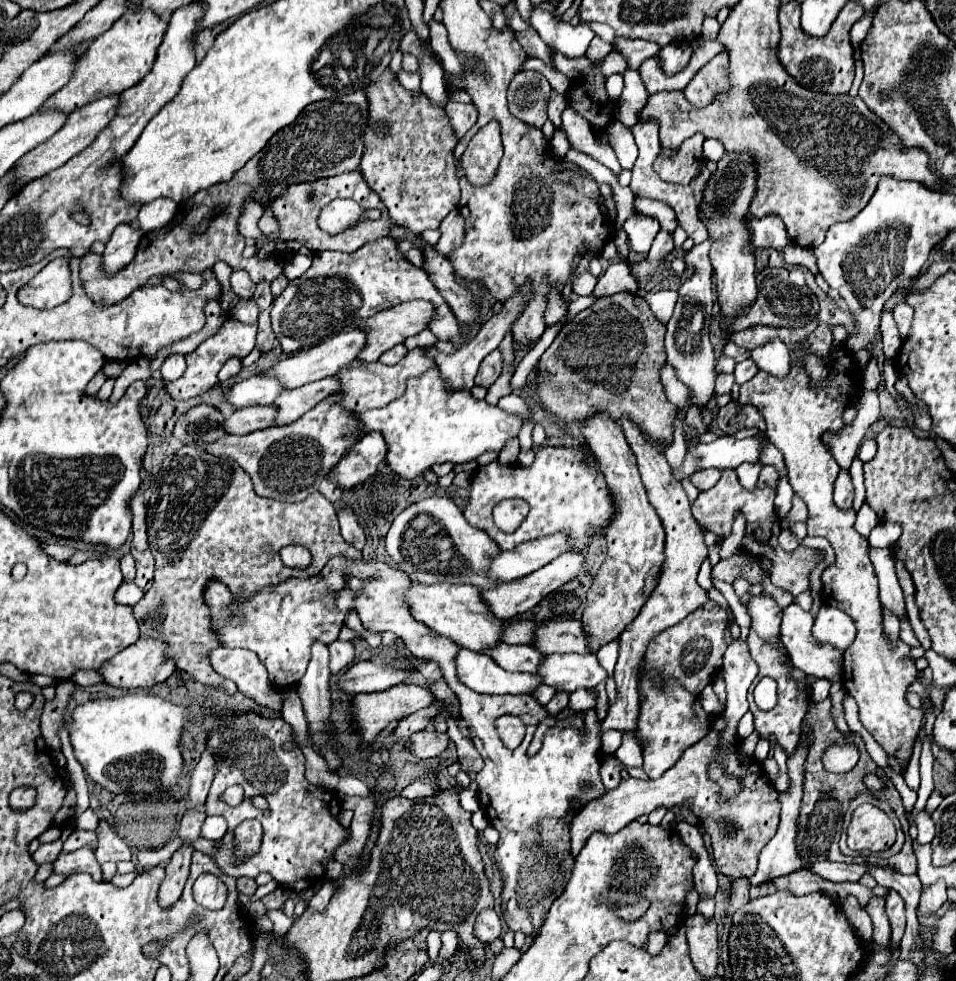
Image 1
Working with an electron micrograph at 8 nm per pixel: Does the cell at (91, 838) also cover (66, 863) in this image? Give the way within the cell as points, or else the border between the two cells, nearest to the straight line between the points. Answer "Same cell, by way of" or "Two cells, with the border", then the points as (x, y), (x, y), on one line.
Two cells, with the border (62, 851), (65, 851), (66, 853), (72, 852), (75, 850), (79, 850), (79, 848), (83, 848), (84, 846), (90, 846), (94, 850)

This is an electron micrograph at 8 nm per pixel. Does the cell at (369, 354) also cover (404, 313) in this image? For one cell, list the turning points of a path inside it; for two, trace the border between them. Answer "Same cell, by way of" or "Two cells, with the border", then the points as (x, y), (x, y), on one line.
Same cell, by way of (382, 332)

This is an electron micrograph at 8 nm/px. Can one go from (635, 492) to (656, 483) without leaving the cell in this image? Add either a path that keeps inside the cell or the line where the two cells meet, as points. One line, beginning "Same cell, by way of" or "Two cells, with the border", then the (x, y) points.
Two cells, with the border (663, 567), (665, 563), (665, 531), (655, 507), (649, 502), (647, 489), (641, 480), (636, 463), (636, 456), (626, 441), (620, 423)

